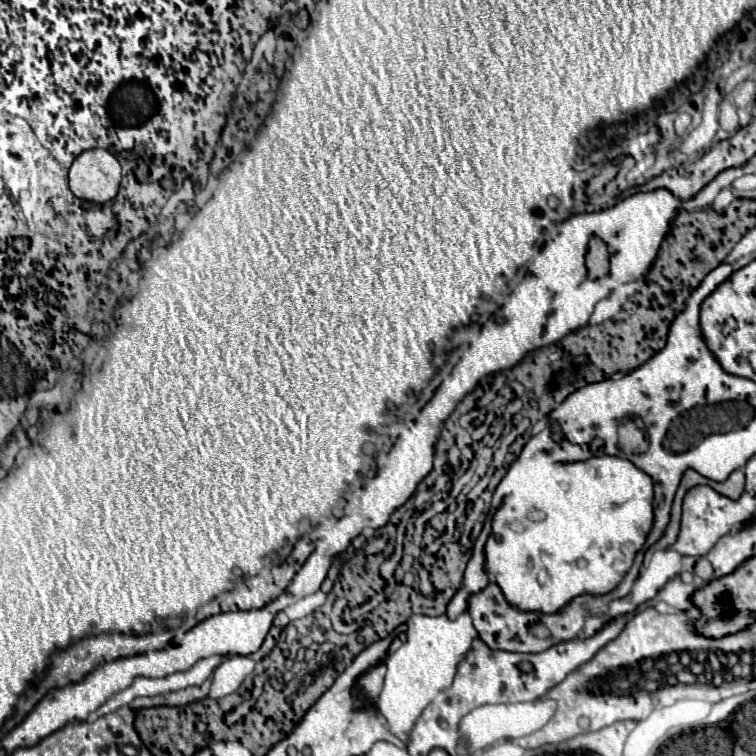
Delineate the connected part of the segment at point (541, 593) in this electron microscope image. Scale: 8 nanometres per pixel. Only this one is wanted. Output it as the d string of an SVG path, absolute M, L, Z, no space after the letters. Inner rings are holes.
M601 455L601 457L589 457L585 461L573 461L573 463L553 463L551 469L535 483L517 489L513 493L509 493L503 503L499 505L499 509L495 511L493 523L491 523L491 535L485 543L485 573L491 577L491 583L497 583L507 599L507 603L523 613L531 613L531 611L541 611L545 615L553 615L559 613L561 609L565 609L571 599L579 597L579 595L607 595L613 589L617 589L617 585L623 581L623 577L627 575L627 571L633 565L635 555L643 549L647 535L653 527L653 481L651 477L637 469L629 459L623 457L611 457L611 455Z

